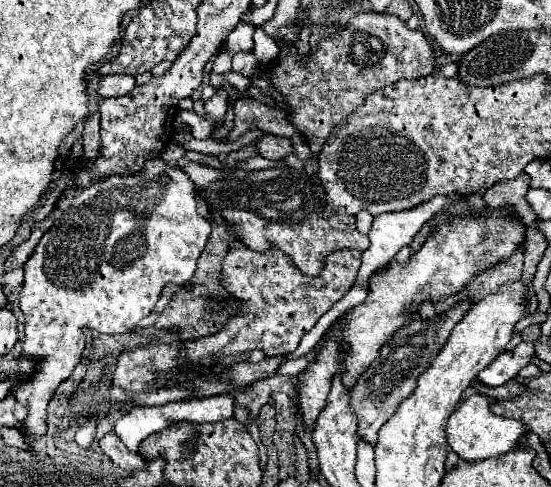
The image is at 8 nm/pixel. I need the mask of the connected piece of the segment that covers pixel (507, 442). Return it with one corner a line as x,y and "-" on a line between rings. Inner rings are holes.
475,393
467,397
447,423
447,443
463,461
481,461
487,457
499,457
519,445
519,439
527,435
527,427
519,419
507,419
491,413
491,399

